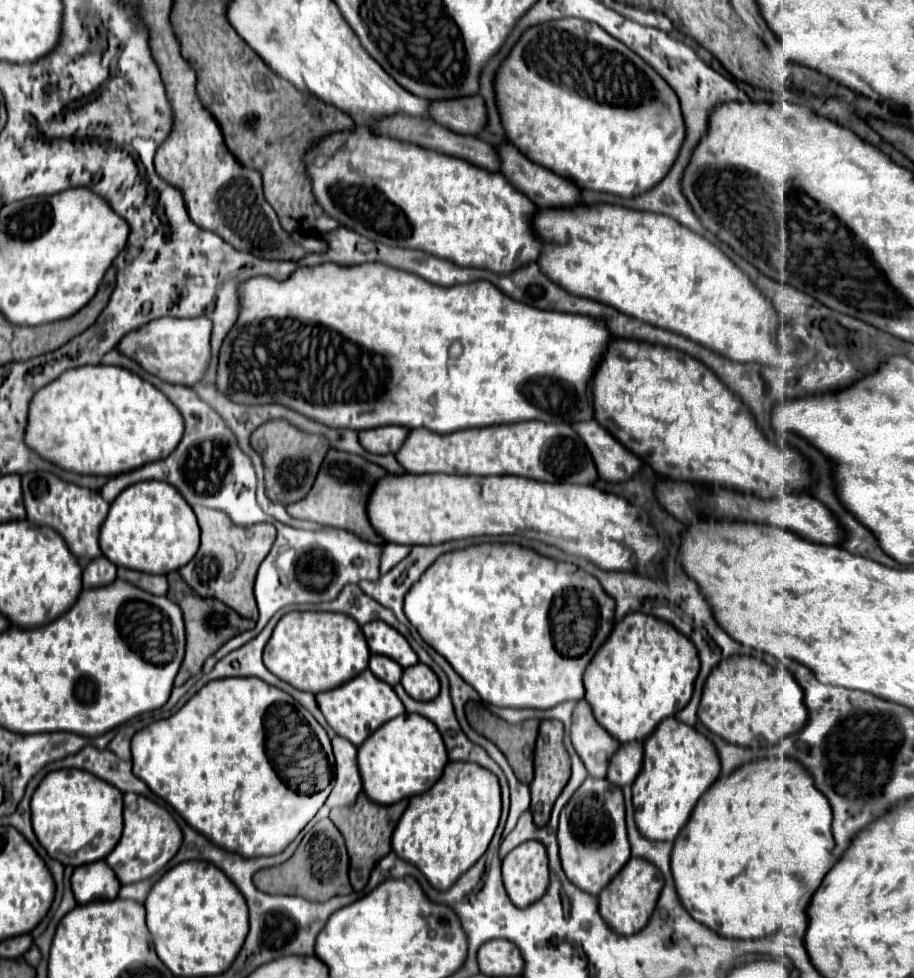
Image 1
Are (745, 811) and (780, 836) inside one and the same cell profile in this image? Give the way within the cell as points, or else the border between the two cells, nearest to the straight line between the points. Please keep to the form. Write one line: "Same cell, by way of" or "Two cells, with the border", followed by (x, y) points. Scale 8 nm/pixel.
Same cell, by way of (752, 824)

